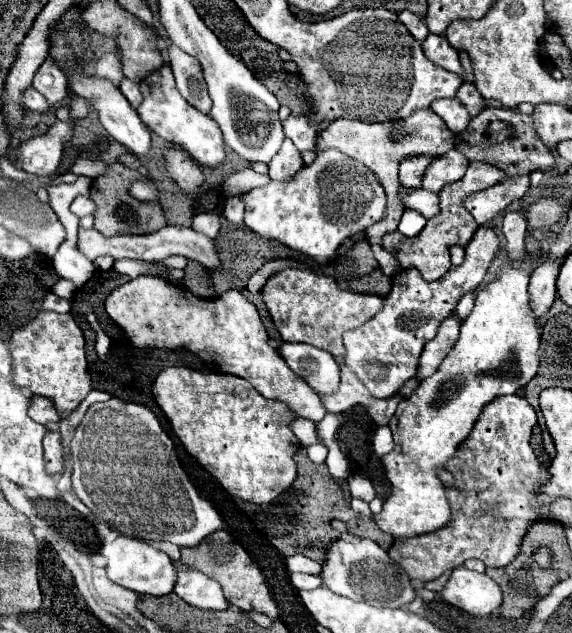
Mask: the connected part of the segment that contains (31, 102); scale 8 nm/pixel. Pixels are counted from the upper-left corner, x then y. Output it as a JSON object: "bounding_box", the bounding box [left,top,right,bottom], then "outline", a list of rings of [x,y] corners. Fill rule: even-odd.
{"bounding_box":[22,86,50,112],"outline":[[[28,86],[28,88],[24,90],[24,94],[22,94],[22,104],[24,104],[24,108],[34,110],[34,112],[48,112],[48,110],[50,110],[50,106],[46,104],[46,98],[44,98],[38,90],[34,90],[32,86]]]}

